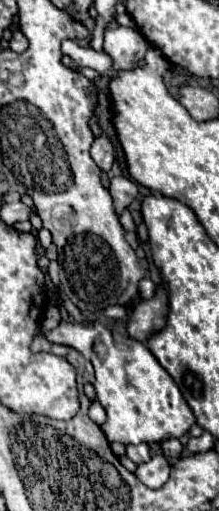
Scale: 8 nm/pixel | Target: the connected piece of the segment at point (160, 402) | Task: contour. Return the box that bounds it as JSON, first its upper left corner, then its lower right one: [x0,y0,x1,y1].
[40,322,196,446]

